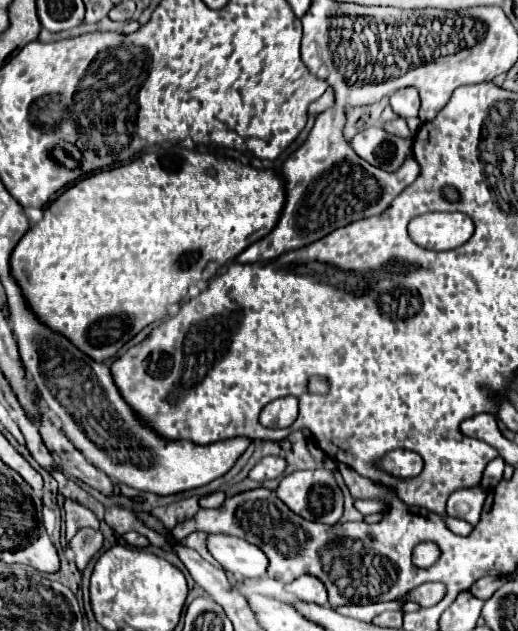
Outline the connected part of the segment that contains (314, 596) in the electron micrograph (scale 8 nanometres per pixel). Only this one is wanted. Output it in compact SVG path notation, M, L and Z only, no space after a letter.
M302 575L296 581L288 583L286 591L292 593L292 595L296 595L302 601L308 601L308 603L316 603L316 605L326 605L328 603L326 587L322 585L320 579L310 577L310 575Z

